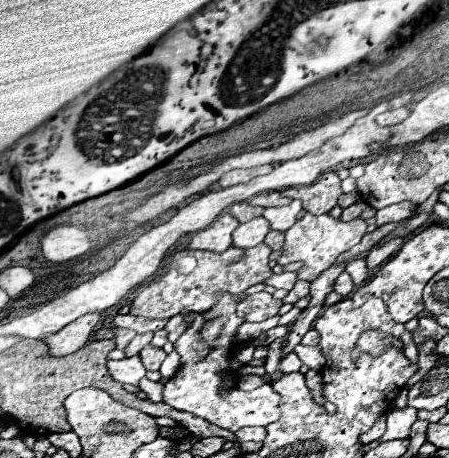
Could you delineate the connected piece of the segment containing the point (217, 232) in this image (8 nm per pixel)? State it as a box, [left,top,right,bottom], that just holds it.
[189,213,239,253]

